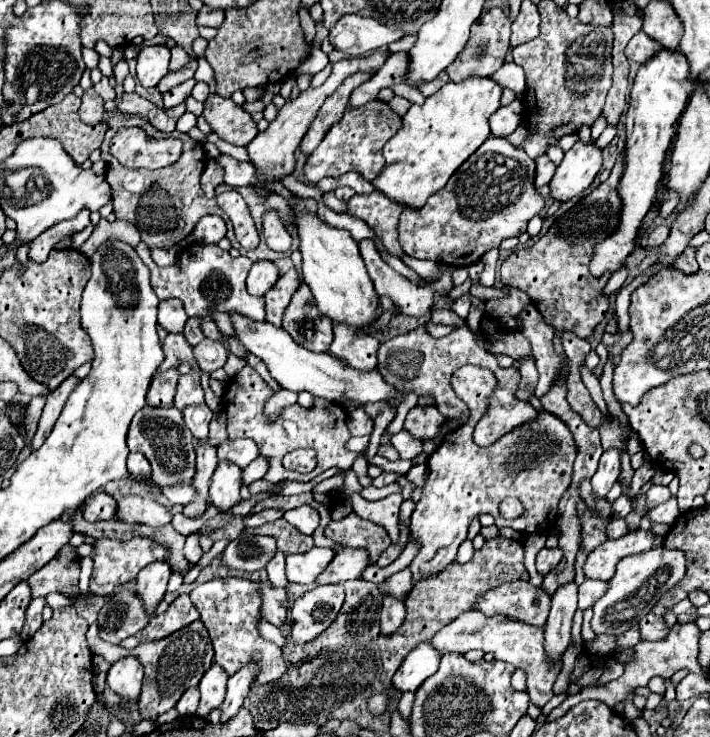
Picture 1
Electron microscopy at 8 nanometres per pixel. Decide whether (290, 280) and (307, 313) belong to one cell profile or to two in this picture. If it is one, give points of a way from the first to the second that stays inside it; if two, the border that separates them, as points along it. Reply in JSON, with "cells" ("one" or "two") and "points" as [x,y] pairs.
{"cells":"two","points":[[282,327],[283,315],[285,314],[287,307],[289,307],[291,299],[295,294],[295,291],[297,291],[297,289],[300,287],[300,284]]}

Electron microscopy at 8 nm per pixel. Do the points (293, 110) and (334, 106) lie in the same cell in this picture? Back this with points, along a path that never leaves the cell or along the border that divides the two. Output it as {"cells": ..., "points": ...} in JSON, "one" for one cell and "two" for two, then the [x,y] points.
{"cells":"two","points":[[303,137],[307,134],[311,123],[317,118],[318,110],[346,81]]}

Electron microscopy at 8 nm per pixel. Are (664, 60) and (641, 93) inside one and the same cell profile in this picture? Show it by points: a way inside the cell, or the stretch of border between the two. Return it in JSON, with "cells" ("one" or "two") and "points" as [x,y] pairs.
{"cells":"one","points":[[665,74],[647,96]]}

